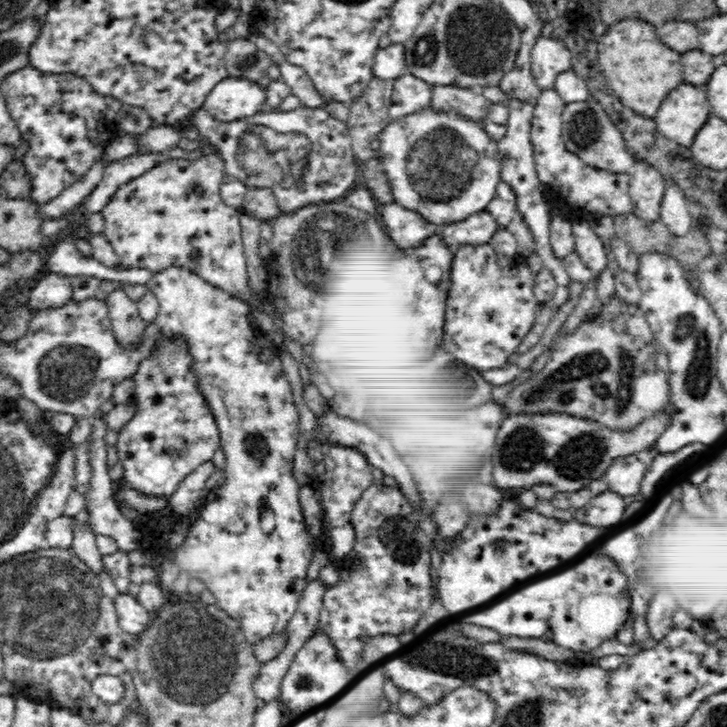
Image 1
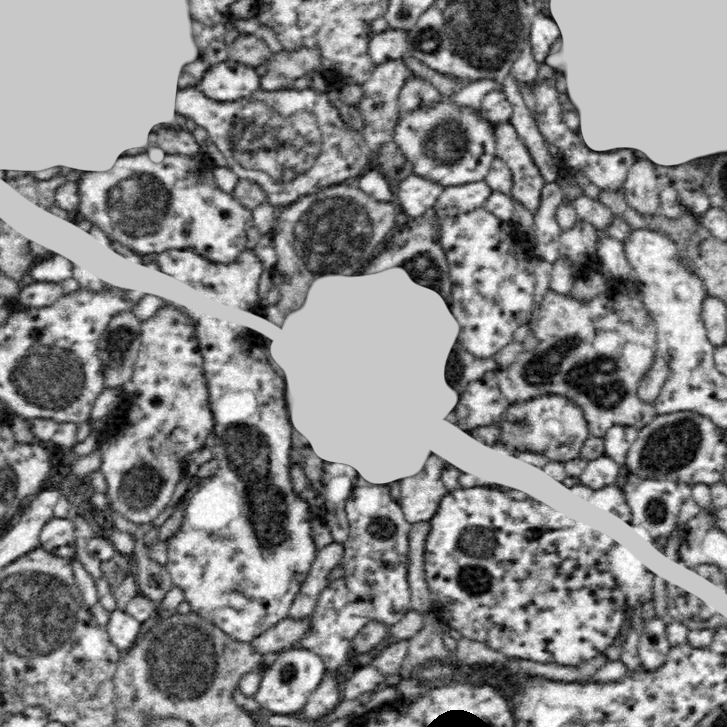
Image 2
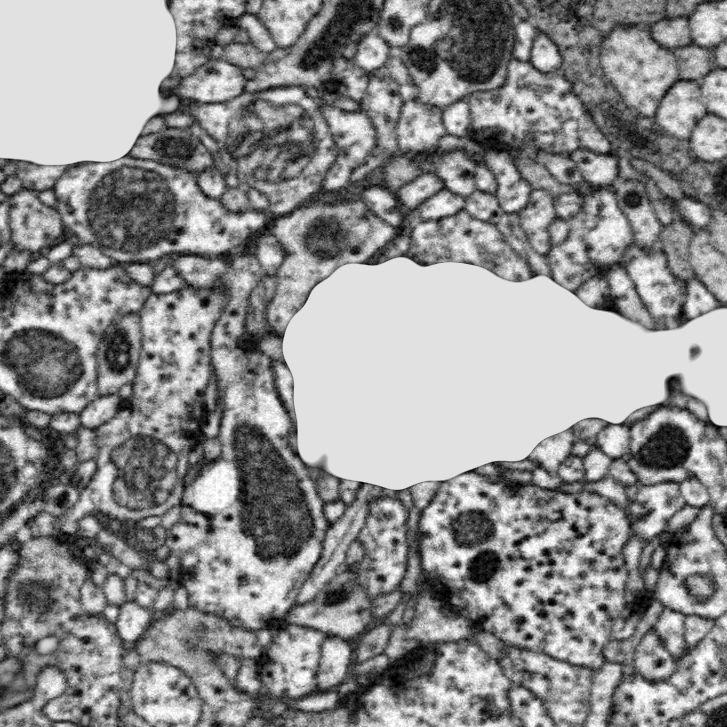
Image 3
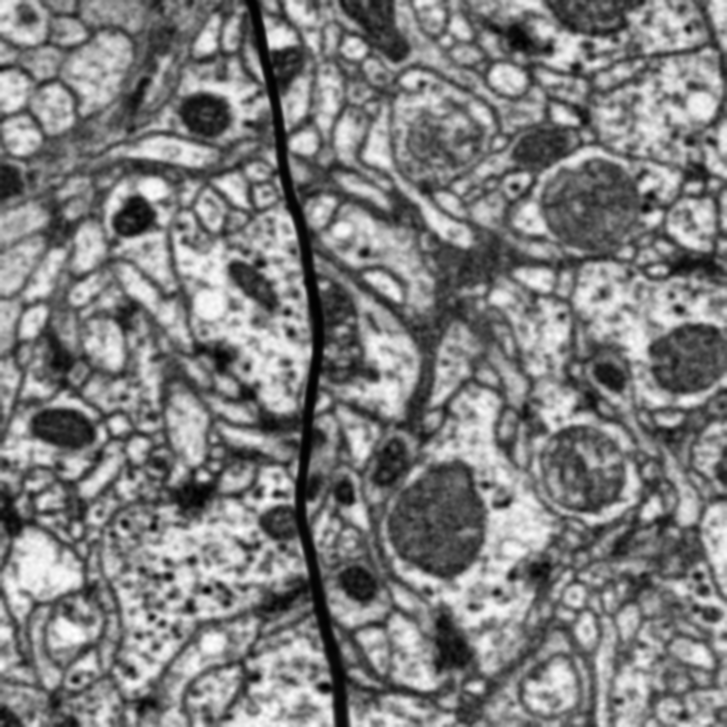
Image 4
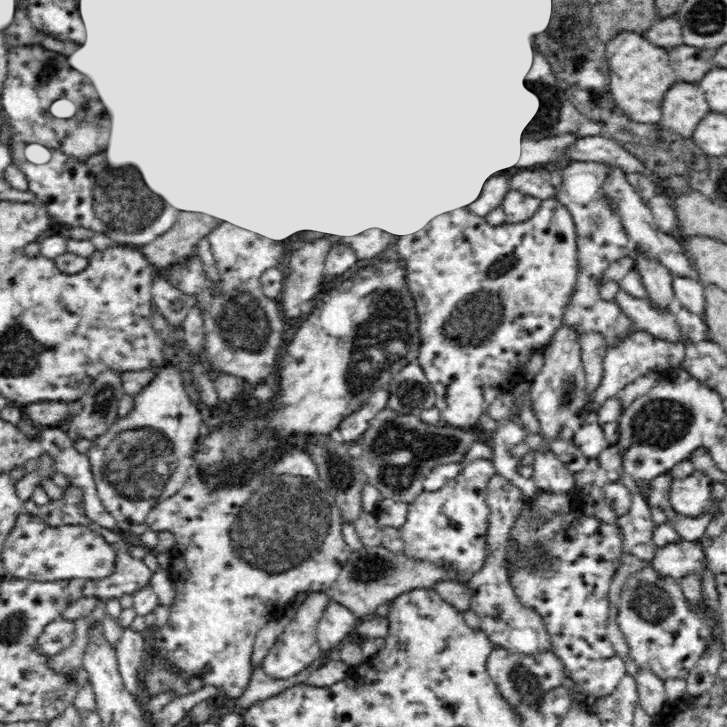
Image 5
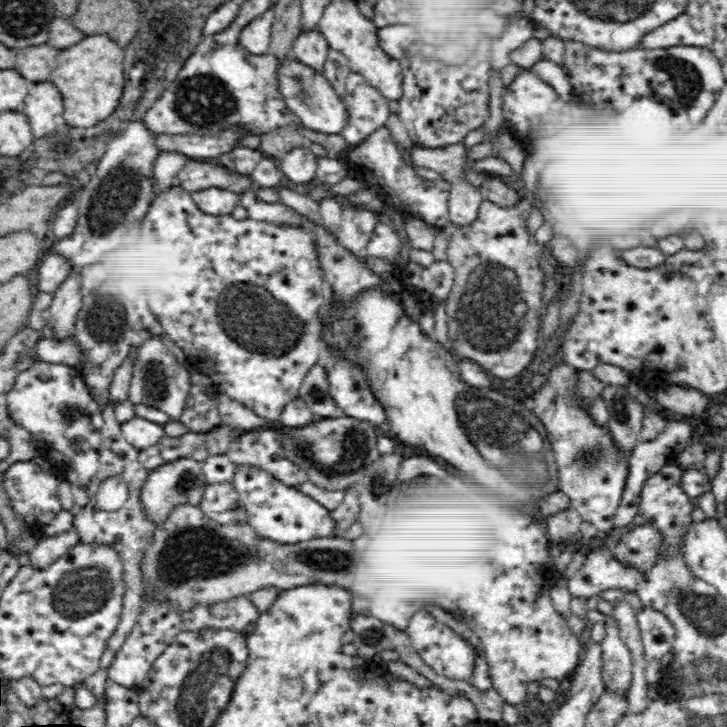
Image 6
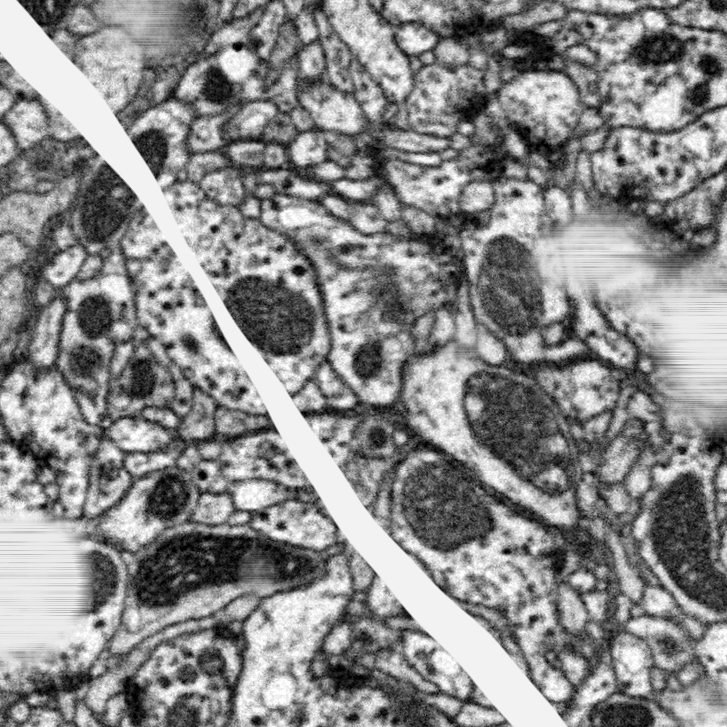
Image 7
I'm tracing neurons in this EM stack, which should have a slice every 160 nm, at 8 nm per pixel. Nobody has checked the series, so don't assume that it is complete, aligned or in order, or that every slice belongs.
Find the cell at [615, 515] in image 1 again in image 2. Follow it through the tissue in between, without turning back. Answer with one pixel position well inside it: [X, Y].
[603, 472]

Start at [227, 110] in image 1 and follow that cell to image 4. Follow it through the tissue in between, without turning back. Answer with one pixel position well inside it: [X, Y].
[506, 79]

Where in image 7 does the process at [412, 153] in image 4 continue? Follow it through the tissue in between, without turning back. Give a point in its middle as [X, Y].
[441, 97]

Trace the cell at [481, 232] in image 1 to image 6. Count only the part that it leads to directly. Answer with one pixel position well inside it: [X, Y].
[299, 165]

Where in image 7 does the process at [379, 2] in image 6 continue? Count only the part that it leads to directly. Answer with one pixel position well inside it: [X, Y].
[422, 1]

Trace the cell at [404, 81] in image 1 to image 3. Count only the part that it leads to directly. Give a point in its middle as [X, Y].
[420, 127]

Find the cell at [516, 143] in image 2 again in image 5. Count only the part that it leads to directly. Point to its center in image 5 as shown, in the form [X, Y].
[494, 190]

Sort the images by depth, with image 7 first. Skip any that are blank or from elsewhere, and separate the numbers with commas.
7, 6, 5, 4, 3, 2, 1

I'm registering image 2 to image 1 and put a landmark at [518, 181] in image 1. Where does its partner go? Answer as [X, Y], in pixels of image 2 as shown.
[522, 161]

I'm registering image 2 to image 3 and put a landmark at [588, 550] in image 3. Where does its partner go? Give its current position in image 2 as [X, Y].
[583, 558]

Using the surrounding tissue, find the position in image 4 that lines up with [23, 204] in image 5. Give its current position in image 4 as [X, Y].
[698, 205]

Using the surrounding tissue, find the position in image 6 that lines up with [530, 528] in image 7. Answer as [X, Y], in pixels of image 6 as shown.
[518, 537]

